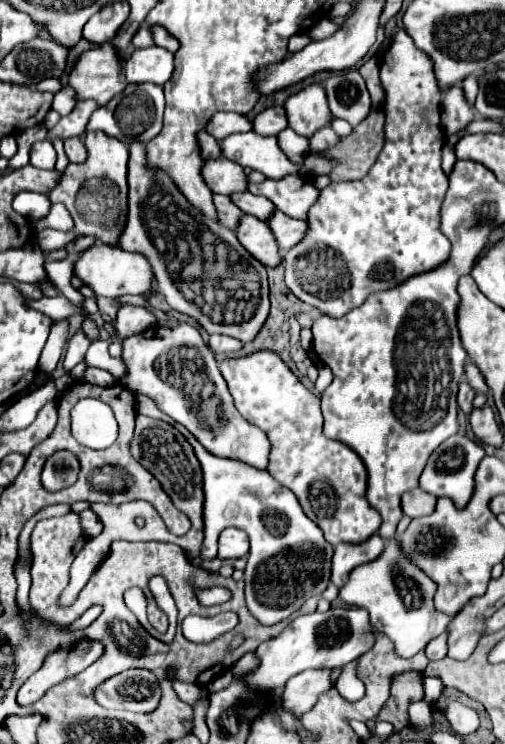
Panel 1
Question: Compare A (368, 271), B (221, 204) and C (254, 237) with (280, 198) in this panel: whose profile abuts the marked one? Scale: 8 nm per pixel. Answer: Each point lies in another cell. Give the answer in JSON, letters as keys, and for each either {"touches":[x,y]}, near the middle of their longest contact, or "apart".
{"A":{"touches":[312,204]},"B":"apart","C":"apart"}

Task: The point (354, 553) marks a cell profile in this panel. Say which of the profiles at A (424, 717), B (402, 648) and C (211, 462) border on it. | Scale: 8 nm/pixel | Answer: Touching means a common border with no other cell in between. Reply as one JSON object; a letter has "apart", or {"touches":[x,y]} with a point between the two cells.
{"A":"apart","B":{"touches":[364,563]},"C":{"touches":[331,564]}}

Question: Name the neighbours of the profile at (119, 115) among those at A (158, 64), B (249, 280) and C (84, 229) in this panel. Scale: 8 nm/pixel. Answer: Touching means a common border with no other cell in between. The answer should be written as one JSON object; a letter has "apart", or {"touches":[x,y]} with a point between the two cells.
{"A":{"touches":[146,82]},"B":{"touches":[137,141]},"C":{"touches":[108,135]}}

